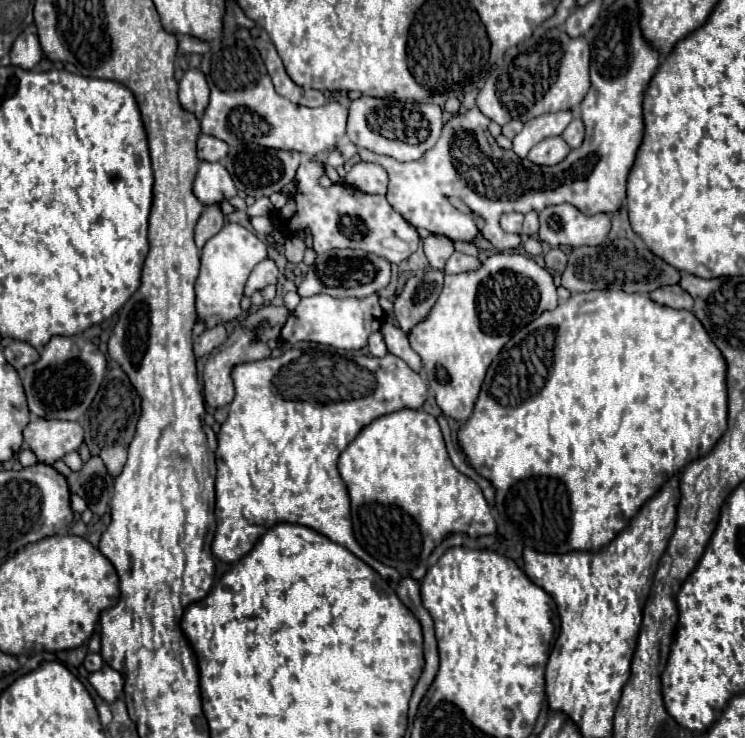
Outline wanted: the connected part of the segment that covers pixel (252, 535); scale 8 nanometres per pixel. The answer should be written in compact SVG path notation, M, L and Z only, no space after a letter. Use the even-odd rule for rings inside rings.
M319 347L315 351L287 349L277 359L261 359L239 365L233 369L233 381L235 399L217 437L217 533L213 541L213 553L227 563L239 561L251 551L251 545L255 545L255 541L267 533L267 529L275 527L277 523L297 523L331 537L331 541L347 547L384 579L397 585L401 581L399 572L367 555L353 537L349 495L339 475L337 461L341 451L373 419L401 409L421 409L425 405L427 385L421 375L391 353L381 359L367 355L347 357L345 363L345 353L331 347Z

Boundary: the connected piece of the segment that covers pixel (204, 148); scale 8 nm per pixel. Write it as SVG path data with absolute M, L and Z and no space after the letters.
M199 135L197 137L197 157L199 161L219 161L227 155L229 145L225 141L219 141L209 135Z

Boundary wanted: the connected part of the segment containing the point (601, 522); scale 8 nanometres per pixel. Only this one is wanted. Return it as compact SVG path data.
M595 290L588 293L575 293L571 295L565 303L559 303L557 309L553 311L545 311L541 317L537 317L533 323L529 323L527 327L523 327L519 333L515 333L509 343L501 349L501 353L495 357L495 361L491 363L487 375L485 375L485 381L481 385L481 393L479 393L479 399L475 403L475 409L473 409L473 415L459 427L459 433L457 433L457 439L459 439L459 445L469 461L469 465L483 477L487 479L493 489L495 489L495 509L499 515L505 517L507 525L513 529L513 537L517 537L525 547L531 547L535 549L537 553L571 553L575 549L583 549L583 551L595 551L595 549L603 549L603 545L607 545L607 541L613 541L619 533L619 529L623 529L623 525L627 525L627 521L631 521L631 517L635 517L635 513L639 513L639 509L655 495L659 493L659 489L671 479L675 477L677 473L681 473L691 461L697 461L699 457L705 457L713 447L715 443L721 439L721 435L727 431L727 389L725 389L725 359L721 357L719 349L713 345L713 341L709 339L707 331L703 329L703 325L697 321L697 317L691 313L691 311L677 311L677 309L671 309L671 307L663 307L655 301L651 301L645 293L625 293L622 290Z

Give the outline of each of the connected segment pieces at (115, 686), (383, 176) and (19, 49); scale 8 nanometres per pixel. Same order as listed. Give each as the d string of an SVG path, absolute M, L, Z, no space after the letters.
M103 665L99 671L91 673L89 683L95 687L101 699L107 699L107 703L113 703L123 691L123 675L109 665Z
M361 161L351 167L351 171L345 175L345 181L363 193L383 193L385 195L389 177L381 165Z
M21 33L13 47L11 47L11 65L21 67L21 69L35 69L37 63L41 61L41 45L37 35L31 33Z

